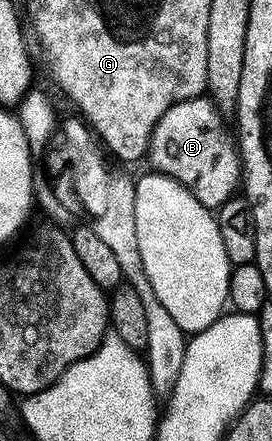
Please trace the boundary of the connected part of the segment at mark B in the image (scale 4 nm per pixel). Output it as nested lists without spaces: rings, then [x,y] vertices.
[[[208,95],[179,102],[159,118],[147,153],[152,171],[170,176],[183,185],[195,186],[199,202],[212,210],[221,208],[243,184],[241,154],[230,129],[229,132],[225,129],[225,120]]]

